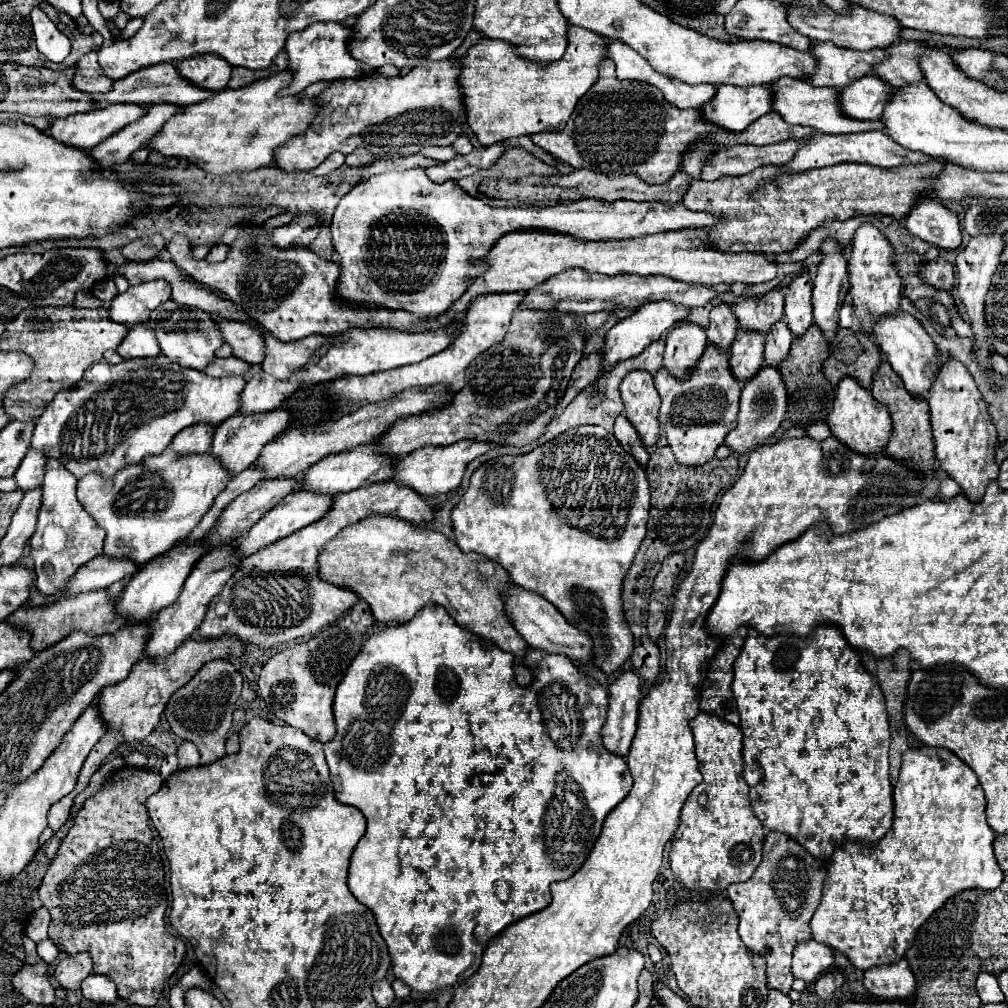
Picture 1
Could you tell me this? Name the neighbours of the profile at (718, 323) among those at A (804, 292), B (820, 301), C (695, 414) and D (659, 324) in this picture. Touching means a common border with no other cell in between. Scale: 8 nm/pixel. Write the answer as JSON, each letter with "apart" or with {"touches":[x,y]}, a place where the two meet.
{"A":"apart","B":"apart","C":{"touches":[717,348]},"D":"apart"}

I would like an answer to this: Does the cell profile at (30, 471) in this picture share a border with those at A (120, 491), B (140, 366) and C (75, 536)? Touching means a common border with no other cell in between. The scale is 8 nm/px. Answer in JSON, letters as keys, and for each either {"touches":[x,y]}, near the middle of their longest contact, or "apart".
{"A":"apart","B":{"touches":[42,450]},"C":{"touches":[44,471]}}

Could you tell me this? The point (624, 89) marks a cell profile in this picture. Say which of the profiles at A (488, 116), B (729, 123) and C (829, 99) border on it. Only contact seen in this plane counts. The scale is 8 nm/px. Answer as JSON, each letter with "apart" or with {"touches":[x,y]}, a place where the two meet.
{"A":{"touches":[575,106]},"B":{"touches":[726,129]},"C":{"touches":[792,123]}}

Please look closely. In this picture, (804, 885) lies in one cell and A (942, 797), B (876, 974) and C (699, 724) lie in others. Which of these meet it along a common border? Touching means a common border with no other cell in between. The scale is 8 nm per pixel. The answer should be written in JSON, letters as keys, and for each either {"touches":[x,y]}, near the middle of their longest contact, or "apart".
{"A":{"touches":[819,901]},"B":"apart","C":{"touches":[757,866]}}

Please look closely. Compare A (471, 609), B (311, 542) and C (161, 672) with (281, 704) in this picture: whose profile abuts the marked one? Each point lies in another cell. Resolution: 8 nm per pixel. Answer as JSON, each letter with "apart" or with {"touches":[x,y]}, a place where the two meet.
{"A":{"touches":[368,608]},"B":{"touches":[301,639]},"C":"apart"}

